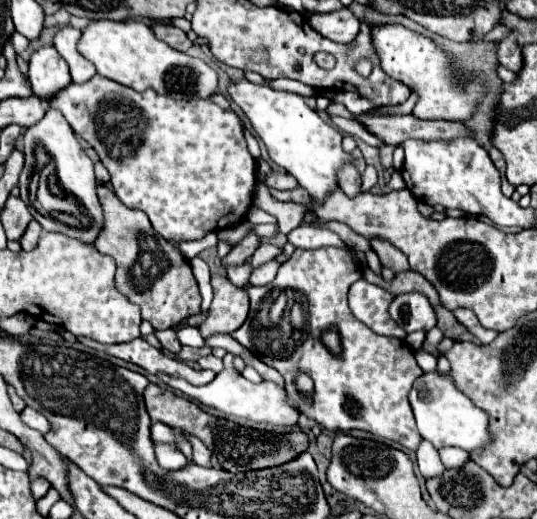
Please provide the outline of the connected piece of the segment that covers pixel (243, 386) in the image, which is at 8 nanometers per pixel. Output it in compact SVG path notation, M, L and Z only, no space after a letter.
M232 354L224 356L224 364L226 370L222 370L210 384L206 386L192 386L190 382L176 378L176 376L168 376L168 374L156 374L168 388L178 390L194 400L198 400L200 404L214 408L222 414L230 414L230 416L238 416L238 418L248 418L252 422L268 422L268 424L276 424L276 426L296 426L298 424L298 416L300 412L290 408L284 400L286 400L286 390L278 388L274 382L266 382L262 380L260 384L252 384L248 382L240 372L234 370L232 366Z

